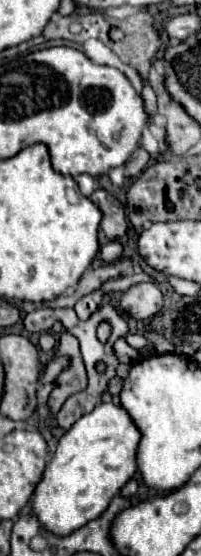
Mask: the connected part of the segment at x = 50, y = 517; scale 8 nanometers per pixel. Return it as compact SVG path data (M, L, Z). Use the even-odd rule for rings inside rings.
M97 404L91 412L83 414L59 440L55 454L51 456L51 462L43 474L43 480L39 486L35 486L35 492L31 496L31 508L39 524L53 532L55 536L69 536L77 528L85 526L87 522L101 516L101 512L109 506L111 498L125 486L125 482L135 474L137 470L137 444L139 444L139 430L129 418L129 414L115 404Z

